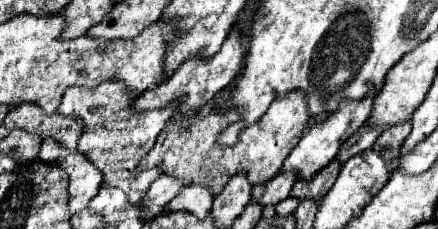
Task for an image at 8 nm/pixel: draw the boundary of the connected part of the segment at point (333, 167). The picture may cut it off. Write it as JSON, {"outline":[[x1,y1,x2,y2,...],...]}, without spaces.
{"outline":[[331,160,311,180,297,180,293,190,291,190,291,196,297,196,299,200,305,200,305,198,321,200,327,194,327,190,335,184,339,170,341,170,341,162,339,160]]}

